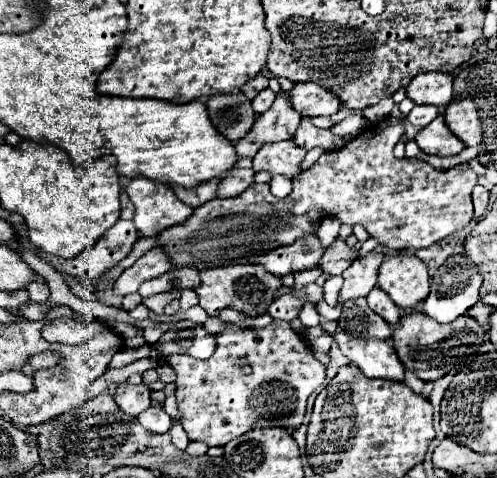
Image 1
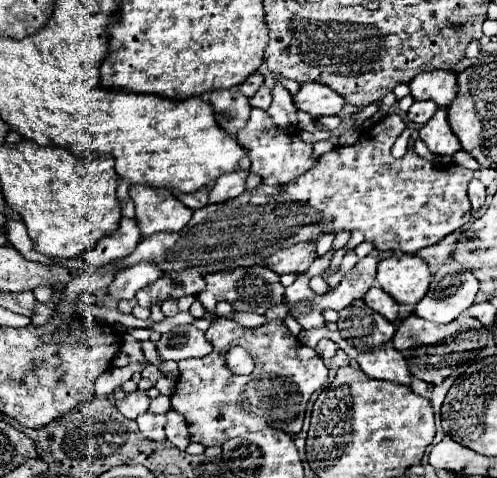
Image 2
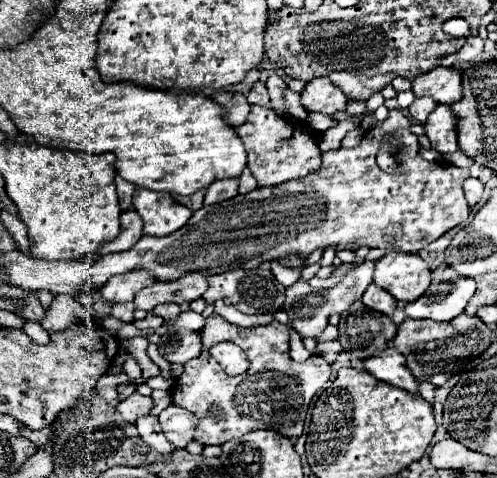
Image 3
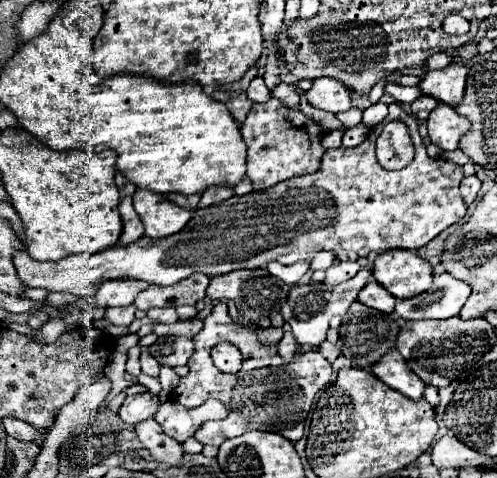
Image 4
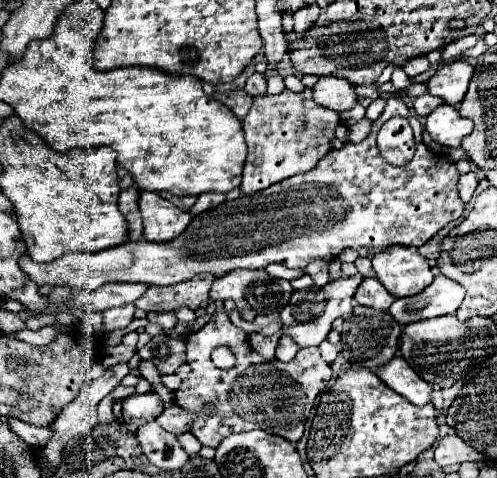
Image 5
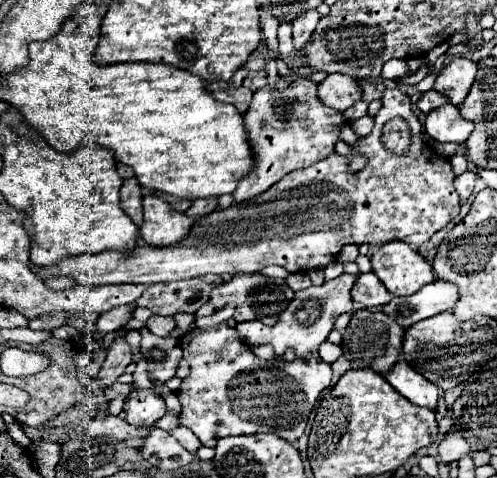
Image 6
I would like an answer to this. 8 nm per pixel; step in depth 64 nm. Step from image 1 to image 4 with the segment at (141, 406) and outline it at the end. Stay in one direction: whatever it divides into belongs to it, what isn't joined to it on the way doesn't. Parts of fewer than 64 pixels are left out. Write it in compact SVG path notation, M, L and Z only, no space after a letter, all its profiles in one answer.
M134 394L134 396L126 396L124 404L120 406L120 418L126 424L140 424L142 420L152 418L160 408L160 400L154 394Z

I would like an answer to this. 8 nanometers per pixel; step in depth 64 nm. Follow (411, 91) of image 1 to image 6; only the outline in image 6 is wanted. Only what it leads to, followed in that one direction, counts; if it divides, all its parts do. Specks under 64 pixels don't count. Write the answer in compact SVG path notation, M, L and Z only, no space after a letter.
M456 58L448 66L444 66L436 78L434 90L448 96L448 100L458 106L470 92L476 80L478 66L468 58Z

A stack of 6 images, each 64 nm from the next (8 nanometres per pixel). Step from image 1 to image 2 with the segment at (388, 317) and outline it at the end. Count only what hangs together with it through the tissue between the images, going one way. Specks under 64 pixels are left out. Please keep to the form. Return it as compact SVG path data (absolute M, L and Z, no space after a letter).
M372 286L372 288L366 292L364 302L366 302L374 312L380 312L384 318L388 318L388 320L392 320L392 322L396 320L398 302L396 302L390 294L386 294L382 288Z

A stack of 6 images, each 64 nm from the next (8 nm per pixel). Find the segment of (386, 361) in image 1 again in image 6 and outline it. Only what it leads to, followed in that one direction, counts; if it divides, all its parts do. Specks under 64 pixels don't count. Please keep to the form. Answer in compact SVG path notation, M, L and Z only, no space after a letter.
M400 360L400 364L396 364L396 368L392 368L392 372L388 372L386 380L400 392L404 394L410 402L418 404L418 406L426 406L430 410L436 408L438 404L438 388L434 384L430 384L422 374L416 374L416 370L412 370L408 366L408 362Z

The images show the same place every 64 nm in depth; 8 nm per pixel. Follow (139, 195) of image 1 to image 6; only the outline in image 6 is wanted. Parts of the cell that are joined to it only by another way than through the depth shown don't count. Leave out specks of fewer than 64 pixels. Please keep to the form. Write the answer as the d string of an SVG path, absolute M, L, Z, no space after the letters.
M152 192L144 194L142 206L144 206L144 222L140 226L140 234L144 244L148 246L154 248L176 246L188 236L194 224L190 216L170 208L168 202L154 196Z

